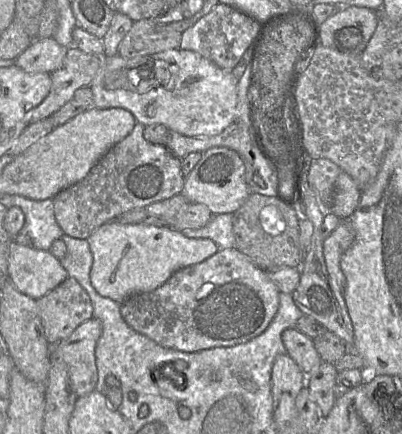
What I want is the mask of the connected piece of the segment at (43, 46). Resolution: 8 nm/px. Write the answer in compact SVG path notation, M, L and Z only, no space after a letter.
M54 37L36 39L15 59L15 65L30 73L52 73L62 66L67 51Z

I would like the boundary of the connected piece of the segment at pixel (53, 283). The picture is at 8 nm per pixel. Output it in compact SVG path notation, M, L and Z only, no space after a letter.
M15 241L10 244L8 257L9 279L23 294L39 300L54 288L60 285L69 275L63 268L60 260L52 255L51 251L39 250L21 245Z

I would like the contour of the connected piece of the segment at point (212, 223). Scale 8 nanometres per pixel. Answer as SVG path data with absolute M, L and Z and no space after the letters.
M232 214L214 215L204 227L180 232L190 239L210 239L219 249L235 248Z

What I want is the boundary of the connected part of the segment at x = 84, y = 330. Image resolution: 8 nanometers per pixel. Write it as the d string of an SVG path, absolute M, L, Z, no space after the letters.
M91 318L78 326L68 338L51 348L52 357L65 363L77 398L95 390L98 380L95 349L101 334L101 322Z

